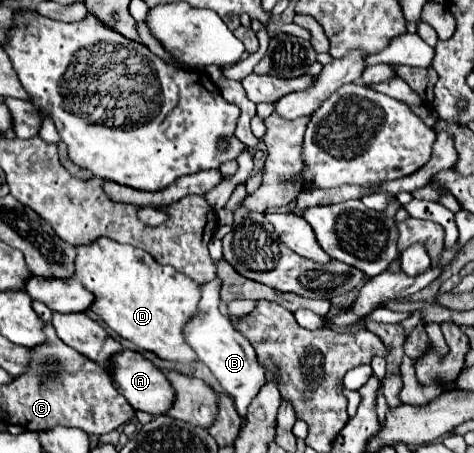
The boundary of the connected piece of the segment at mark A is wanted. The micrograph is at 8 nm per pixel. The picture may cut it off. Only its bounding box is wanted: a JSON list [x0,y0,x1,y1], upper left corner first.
[108,349,174,415]

